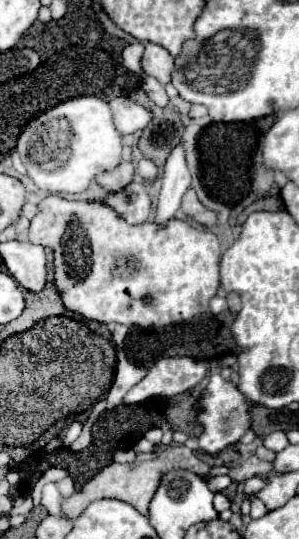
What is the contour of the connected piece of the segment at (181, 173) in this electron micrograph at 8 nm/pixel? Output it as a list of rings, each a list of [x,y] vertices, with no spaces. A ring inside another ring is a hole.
[[[177,145],[165,163],[159,201],[155,207],[153,221],[159,227],[165,227],[175,217],[181,205],[181,197],[187,189],[189,189],[189,169],[185,165],[185,157],[181,157],[181,145]]]

